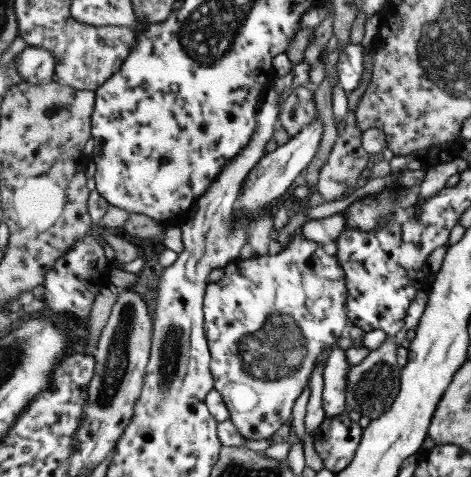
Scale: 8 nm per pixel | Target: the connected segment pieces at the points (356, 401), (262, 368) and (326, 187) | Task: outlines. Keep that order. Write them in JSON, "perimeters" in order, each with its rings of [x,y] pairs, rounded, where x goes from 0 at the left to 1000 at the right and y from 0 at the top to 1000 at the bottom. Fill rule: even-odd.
{"perimeters":[[[[824,704],[803,732],[775,736],[758,767],[745,767],[737,799],[735,860],[756,860],[788,881],[811,872],[837,845],[851,813],[851,778],[843,763],[843,727]]],[[[633,482],[586,535],[507,543],[484,551],[476,570],[467,587],[444,591],[431,629],[454,816],[467,822],[490,883],[522,922],[573,920],[618,878],[620,851],[656,809],[658,784],[688,734],[718,727],[718,713],[735,702],[743,681],[735,660],[735,568],[713,535],[694,532],[686,512],[645,497]]],[[[739,252],[730,277],[718,283],[673,382],[673,403],[690,423],[726,415],[777,352],[786,323],[769,306],[769,279],[758,260]]]]}

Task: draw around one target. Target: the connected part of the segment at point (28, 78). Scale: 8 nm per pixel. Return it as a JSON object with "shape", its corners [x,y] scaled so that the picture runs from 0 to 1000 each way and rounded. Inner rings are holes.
{"shape":[[[59,94],[28,124],[47,172],[89,178],[117,155],[115,115],[89,99]]]}

